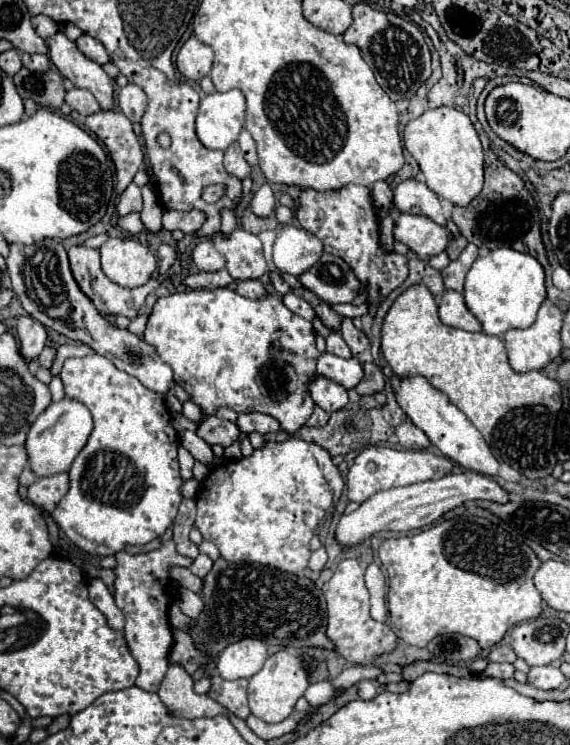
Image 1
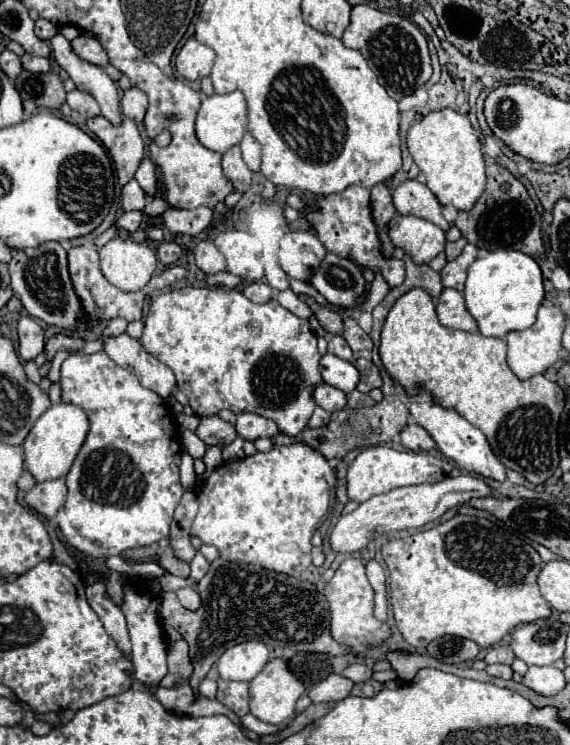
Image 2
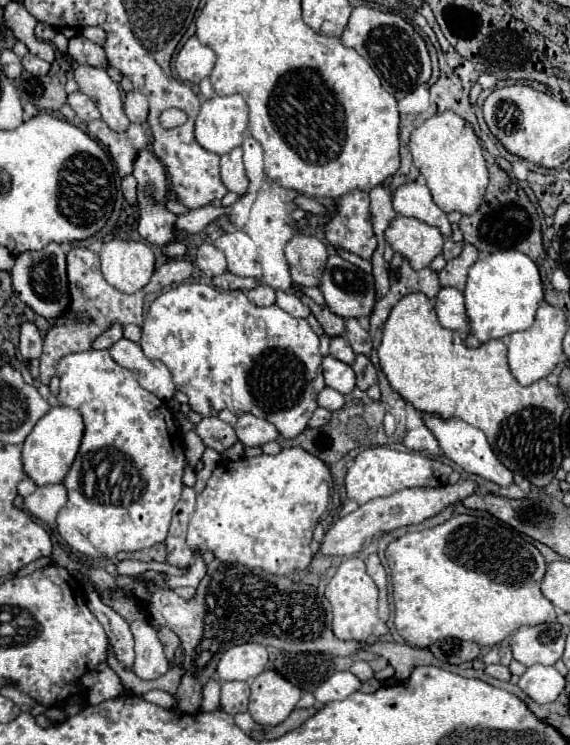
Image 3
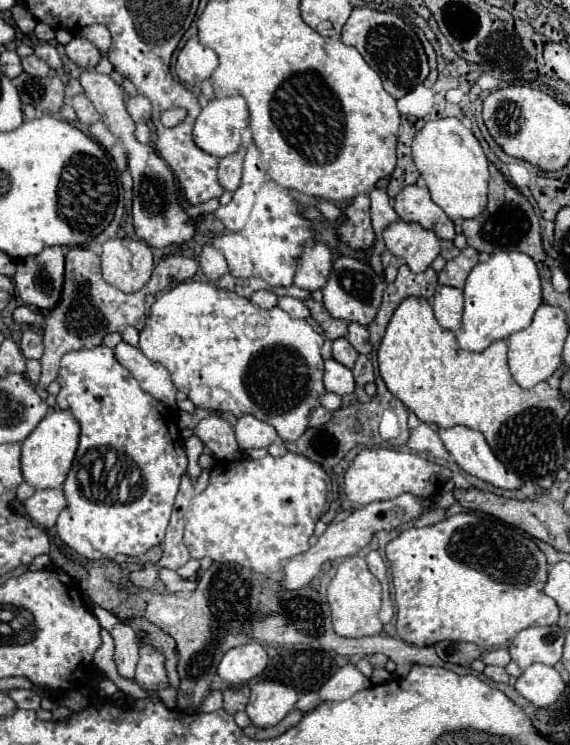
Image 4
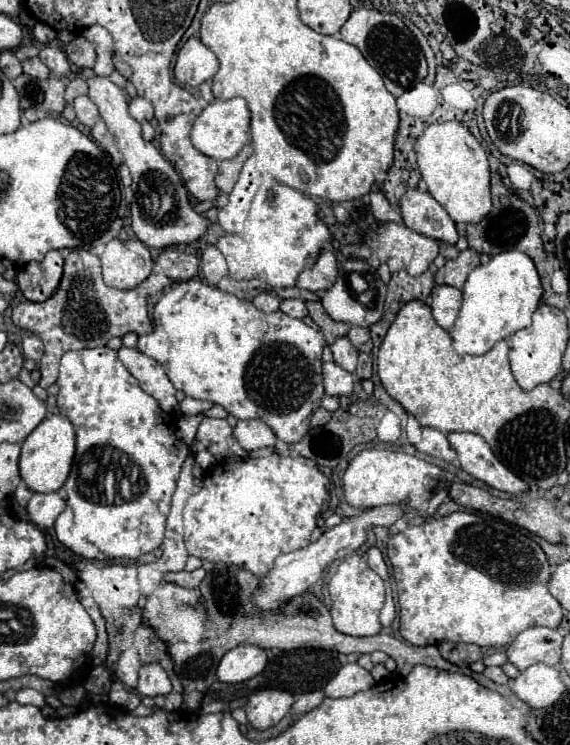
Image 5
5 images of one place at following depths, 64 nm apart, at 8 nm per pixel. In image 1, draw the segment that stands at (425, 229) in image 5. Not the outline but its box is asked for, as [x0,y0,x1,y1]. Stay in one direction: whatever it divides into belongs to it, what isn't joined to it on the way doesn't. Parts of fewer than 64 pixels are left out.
[394,180,446,224]

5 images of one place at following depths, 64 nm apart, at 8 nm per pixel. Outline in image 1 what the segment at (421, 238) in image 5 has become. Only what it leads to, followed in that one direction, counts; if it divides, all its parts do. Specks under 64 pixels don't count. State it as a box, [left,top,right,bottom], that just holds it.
[394,212,448,260]

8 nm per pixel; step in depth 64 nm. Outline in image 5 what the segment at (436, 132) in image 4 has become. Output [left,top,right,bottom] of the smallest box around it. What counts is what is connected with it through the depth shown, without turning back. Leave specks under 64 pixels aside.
[414,120,492,222]

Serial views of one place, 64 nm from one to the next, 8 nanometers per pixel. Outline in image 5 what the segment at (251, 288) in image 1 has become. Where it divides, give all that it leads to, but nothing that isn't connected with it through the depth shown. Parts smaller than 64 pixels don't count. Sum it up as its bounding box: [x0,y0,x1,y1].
[252,292,280,312]

